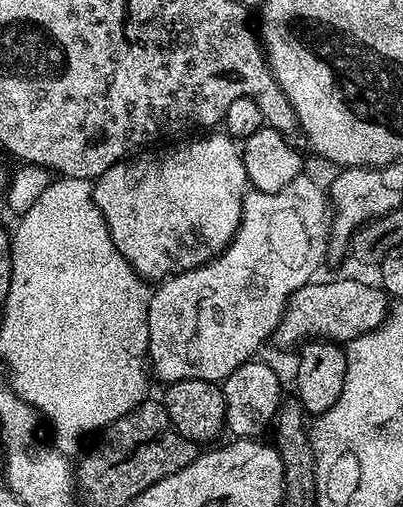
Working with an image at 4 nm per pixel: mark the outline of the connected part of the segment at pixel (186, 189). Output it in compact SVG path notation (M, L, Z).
M214 131L209 135L199 137L202 137L199 141L190 141L187 145L178 145L175 149L168 150L167 153L150 153L154 151L146 151L141 155L131 156L127 160L117 161L116 164L108 167L108 171L101 173L93 182L94 202L108 227L112 243L116 243L120 255L124 255L124 259L134 268L138 276L147 282L158 283L171 275L181 273L184 269L194 269L197 265L204 265L208 261L213 261L219 253L224 252L230 246L230 242L233 241L238 230L238 225L242 221L242 204L248 192L248 182L239 142L222 131Z

